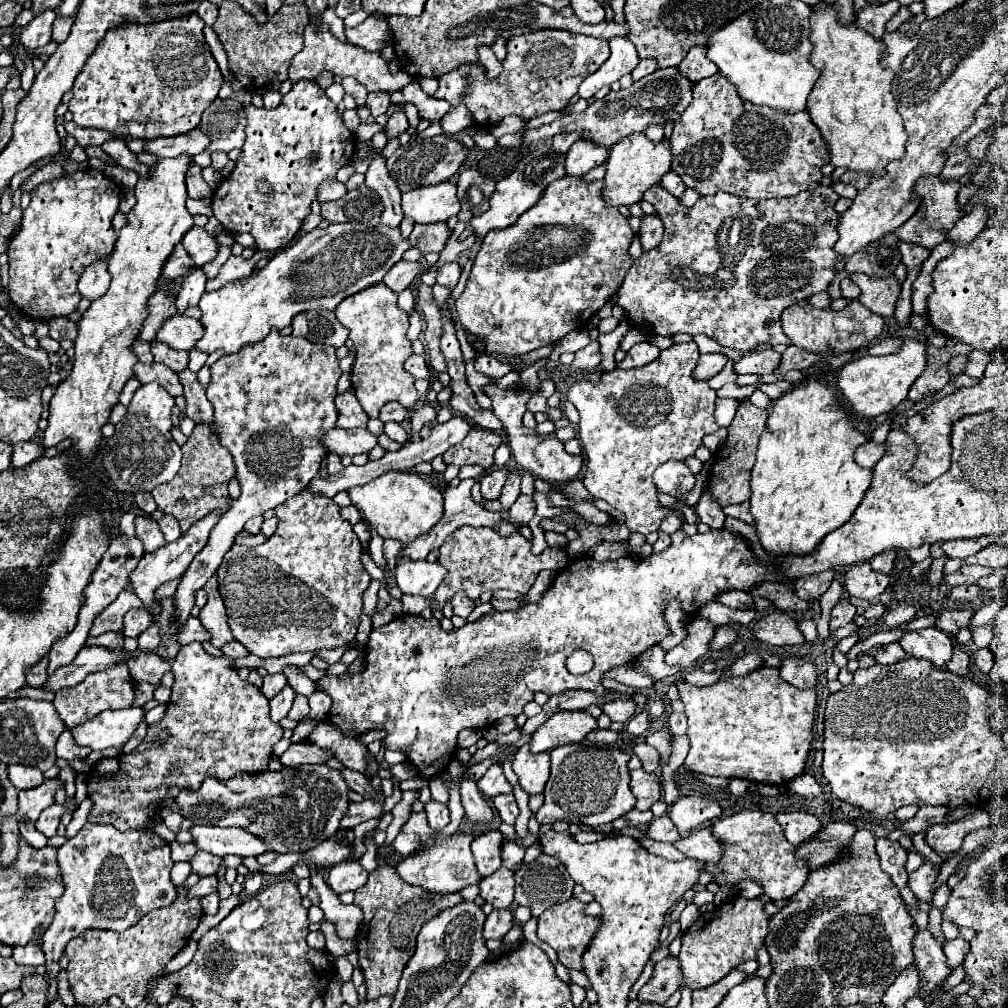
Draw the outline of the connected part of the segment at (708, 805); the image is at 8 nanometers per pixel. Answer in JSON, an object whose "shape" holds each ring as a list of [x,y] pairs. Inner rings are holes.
{"shape":[[[684,796],[676,804],[670,806],[670,818],[680,830],[680,834],[698,828],[698,824],[706,820],[714,820],[722,814],[718,802],[700,796]]]}

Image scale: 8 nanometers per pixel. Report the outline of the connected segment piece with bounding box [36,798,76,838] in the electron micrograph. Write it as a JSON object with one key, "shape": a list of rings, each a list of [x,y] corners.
{"shape":[[[70,798],[66,804],[52,804],[52,806],[44,808],[42,814],[40,814],[40,818],[36,820],[36,828],[40,832],[44,832],[48,838],[52,838],[56,834],[58,824],[60,824],[60,816],[66,810],[70,810],[70,812],[76,810],[76,798]]]}

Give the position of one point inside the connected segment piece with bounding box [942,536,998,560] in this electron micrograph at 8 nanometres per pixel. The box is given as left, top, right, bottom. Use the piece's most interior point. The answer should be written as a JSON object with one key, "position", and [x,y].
{"position":[962,549]}

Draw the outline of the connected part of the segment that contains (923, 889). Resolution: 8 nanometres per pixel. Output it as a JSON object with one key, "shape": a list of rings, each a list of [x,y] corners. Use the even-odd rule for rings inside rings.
{"shape":[[[926,862],[920,866],[920,870],[912,872],[908,876],[908,888],[916,894],[916,898],[924,904],[932,904],[932,886],[936,882],[938,868],[934,868],[932,862]]]}

